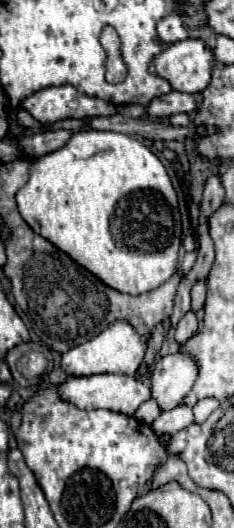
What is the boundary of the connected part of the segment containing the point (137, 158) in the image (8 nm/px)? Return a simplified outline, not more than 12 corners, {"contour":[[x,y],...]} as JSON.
{"contour":[[74,133],[16,203],[120,293],[178,269],[176,191],[142,140]]}

